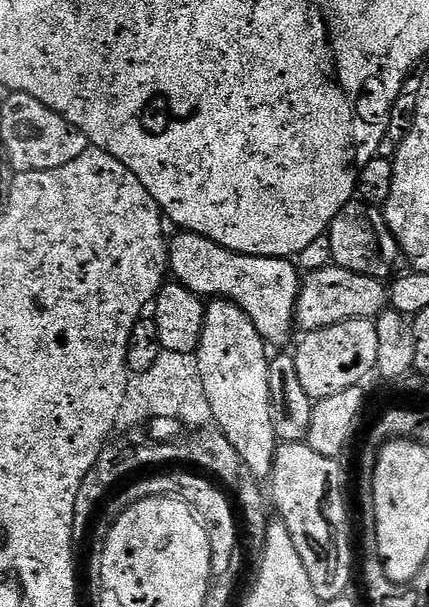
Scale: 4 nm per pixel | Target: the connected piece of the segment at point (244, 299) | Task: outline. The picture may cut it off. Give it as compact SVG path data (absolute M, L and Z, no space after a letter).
M180 232L177 235L168 247L170 274L175 281L205 299L238 304L238 308L254 320L254 328L258 328L264 341L273 347L284 348L288 341L293 341L292 321L296 318L296 301L300 302L302 298L300 274L296 271L295 261L234 254L201 234Z

